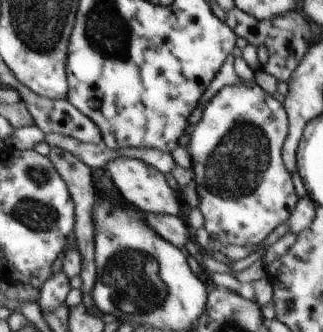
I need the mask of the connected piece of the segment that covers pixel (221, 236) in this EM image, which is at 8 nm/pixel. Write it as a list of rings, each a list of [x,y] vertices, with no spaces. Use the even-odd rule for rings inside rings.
[[[253,81],[243,85],[223,87],[205,106],[201,122],[197,122],[187,150],[195,169],[195,190],[198,208],[205,218],[204,227],[214,244],[257,246],[279,224],[291,218],[300,193],[297,192],[292,174],[284,163],[284,144],[288,137],[290,120],[284,103],[278,102]]]

